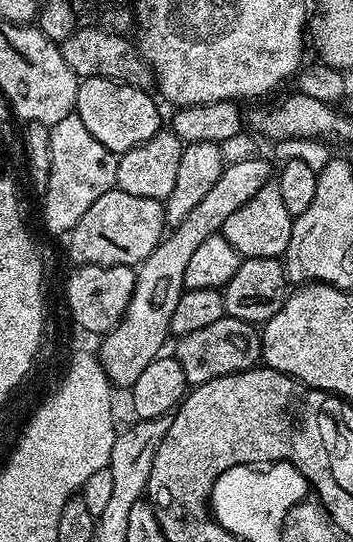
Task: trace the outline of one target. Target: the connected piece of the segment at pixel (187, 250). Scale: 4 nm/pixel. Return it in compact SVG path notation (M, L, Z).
M261 158L230 161L219 180L211 184L207 196L203 196L203 200L199 200L199 204L187 212L185 219L172 227L173 234L166 233L151 256L136 267L133 294L126 302L117 325L100 339L99 361L114 387L131 388L147 369L147 364L151 364L164 351L161 349L165 346L165 338L170 337L171 312L175 312L175 304L179 304L179 296L185 289L183 272L187 272L187 264L191 256L195 256L195 248L199 248L199 244L203 244L203 240L212 234L218 233L227 216L241 208L269 177L269 166Z

